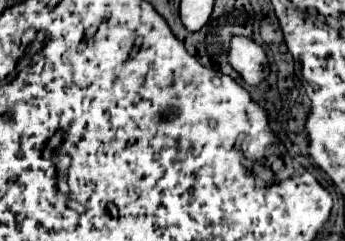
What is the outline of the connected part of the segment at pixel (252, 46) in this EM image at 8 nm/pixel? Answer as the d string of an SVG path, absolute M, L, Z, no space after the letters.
M234 36L230 42L228 60L234 70L252 86L260 84L270 74L270 64L264 48L250 38Z

